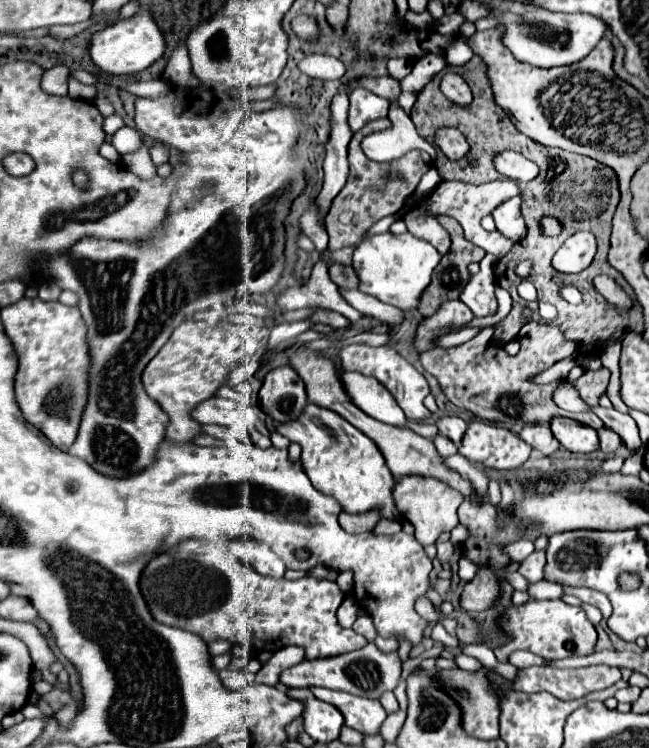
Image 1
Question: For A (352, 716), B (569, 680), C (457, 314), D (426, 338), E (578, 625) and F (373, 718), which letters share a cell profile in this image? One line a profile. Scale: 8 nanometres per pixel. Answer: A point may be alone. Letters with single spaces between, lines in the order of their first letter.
A F
B
C D
E

